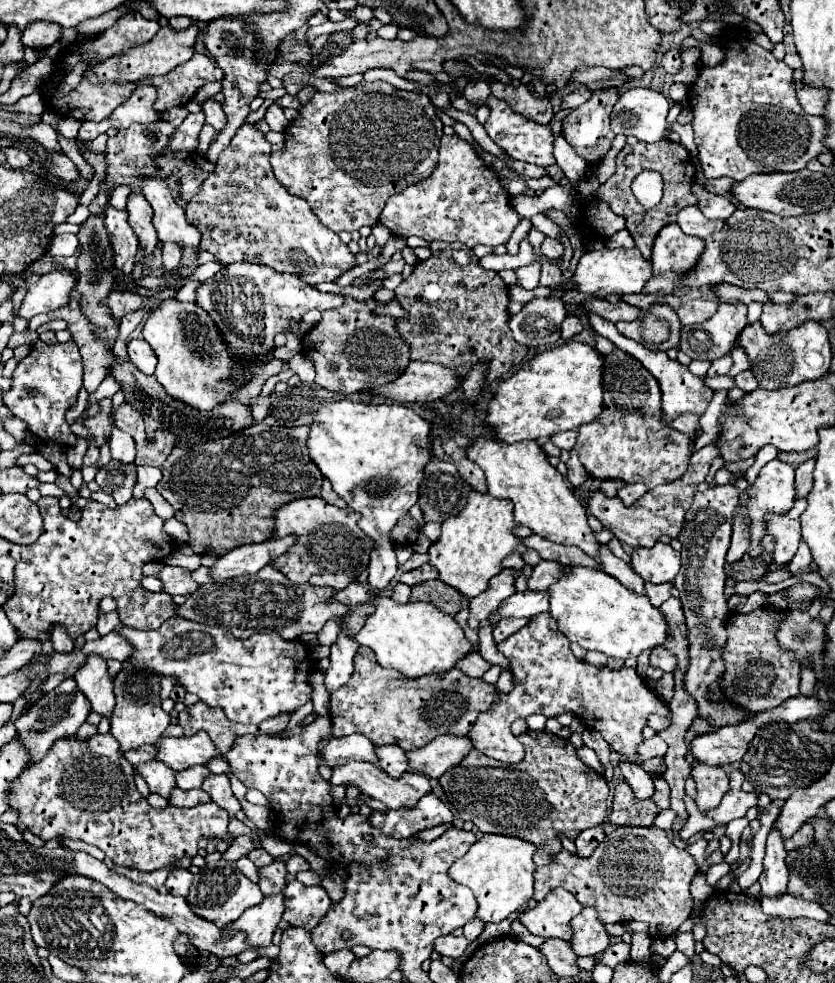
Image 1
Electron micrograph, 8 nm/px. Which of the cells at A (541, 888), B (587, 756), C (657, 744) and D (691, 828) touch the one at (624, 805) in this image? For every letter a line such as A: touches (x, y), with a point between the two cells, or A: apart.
A: touches (635, 826)
B: apart
C: apart
D: apart

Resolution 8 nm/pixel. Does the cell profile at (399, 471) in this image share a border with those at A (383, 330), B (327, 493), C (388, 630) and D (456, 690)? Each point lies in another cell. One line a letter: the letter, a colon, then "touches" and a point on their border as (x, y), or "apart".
A: touches (348, 397)
B: touches (335, 491)
C: touches (365, 621)
D: touches (351, 671)

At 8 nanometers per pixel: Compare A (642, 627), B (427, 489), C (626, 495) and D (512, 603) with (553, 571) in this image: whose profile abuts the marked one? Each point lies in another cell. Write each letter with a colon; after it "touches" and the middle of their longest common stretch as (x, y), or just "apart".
A: touches (558, 578)
B: apart
C: apart
D: touches (537, 591)

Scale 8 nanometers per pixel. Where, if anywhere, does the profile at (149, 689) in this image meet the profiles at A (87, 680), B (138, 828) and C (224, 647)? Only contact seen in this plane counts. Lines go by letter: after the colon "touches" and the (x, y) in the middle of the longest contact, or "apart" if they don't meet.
A: touches (114, 697)
B: touches (116, 743)
C: touches (144, 667)

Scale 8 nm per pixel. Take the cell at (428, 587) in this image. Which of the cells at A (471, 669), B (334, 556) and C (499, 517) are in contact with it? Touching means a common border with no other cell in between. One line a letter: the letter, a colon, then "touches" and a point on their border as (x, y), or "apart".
A: apart
B: apart
C: touches (448, 585)

